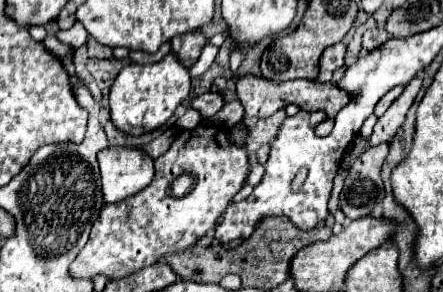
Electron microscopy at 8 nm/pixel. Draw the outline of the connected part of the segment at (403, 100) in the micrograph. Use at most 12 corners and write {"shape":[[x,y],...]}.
{"shape":[[422,77],[406,85],[368,137],[370,145],[386,143],[396,135],[414,103]]}

